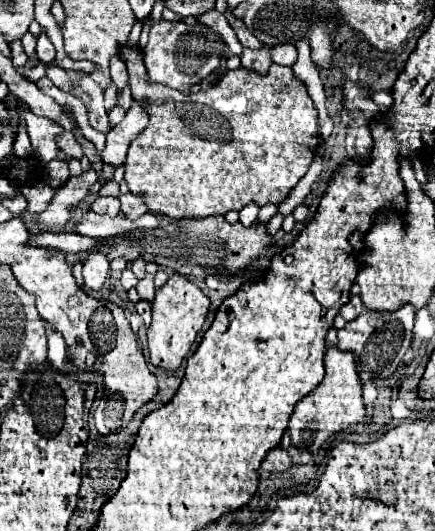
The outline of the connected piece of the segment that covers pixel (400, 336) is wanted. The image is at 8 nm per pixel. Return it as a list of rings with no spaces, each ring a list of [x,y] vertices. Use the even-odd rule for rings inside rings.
[[[401,306],[401,310],[395,310],[393,314],[369,314],[369,310],[365,310],[359,318],[347,322],[347,326],[337,332],[339,334],[337,348],[357,354],[361,382],[391,376],[399,362],[403,360],[407,348],[411,346],[413,320],[415,320],[413,306]]]

